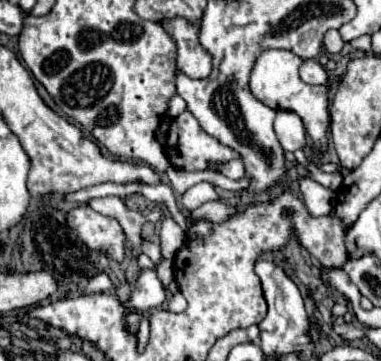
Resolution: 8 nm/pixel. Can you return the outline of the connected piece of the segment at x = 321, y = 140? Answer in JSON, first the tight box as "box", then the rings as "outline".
{"box":[251,50,329,154],"outline":[[[263,50],[251,70],[251,92],[257,100],[271,106],[273,110],[291,110],[299,114],[299,118],[305,124],[307,134],[313,140],[313,150],[319,154],[325,154],[329,148],[329,102],[327,102],[327,86],[311,86],[301,80],[299,66],[303,60],[289,50]]]}

